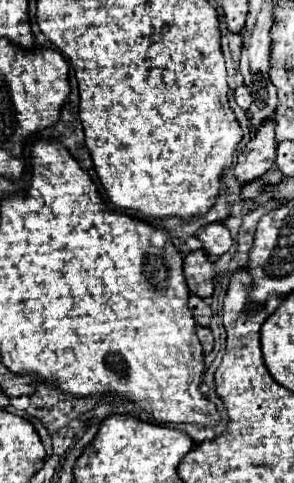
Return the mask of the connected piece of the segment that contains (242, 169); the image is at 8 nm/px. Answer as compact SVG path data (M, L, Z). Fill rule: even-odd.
M263 121L259 125L255 137L247 143L247 147L239 153L239 161L235 165L235 177L239 183L249 183L261 177L275 165L277 141L275 141L275 121Z

